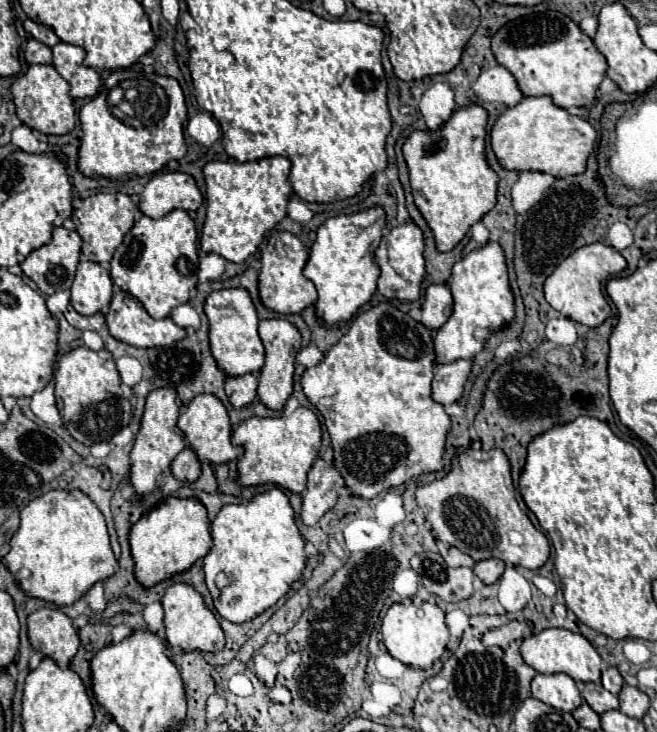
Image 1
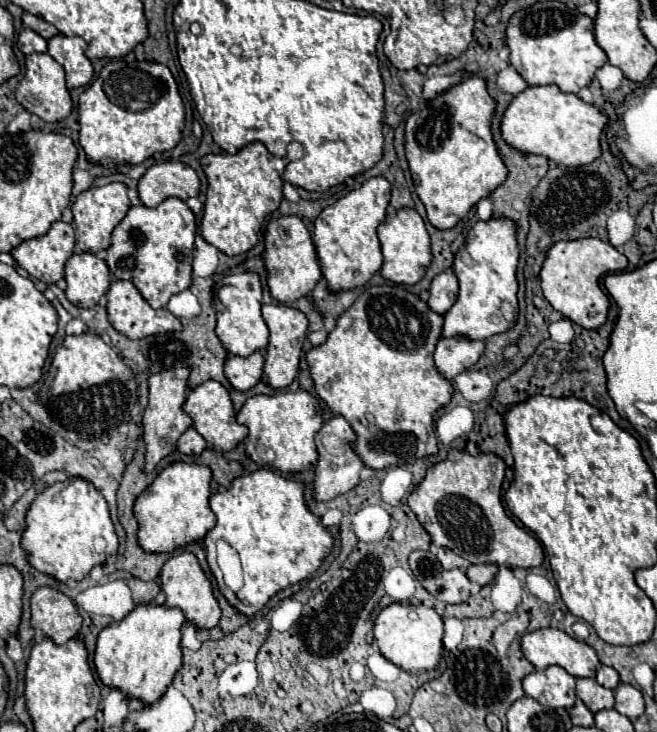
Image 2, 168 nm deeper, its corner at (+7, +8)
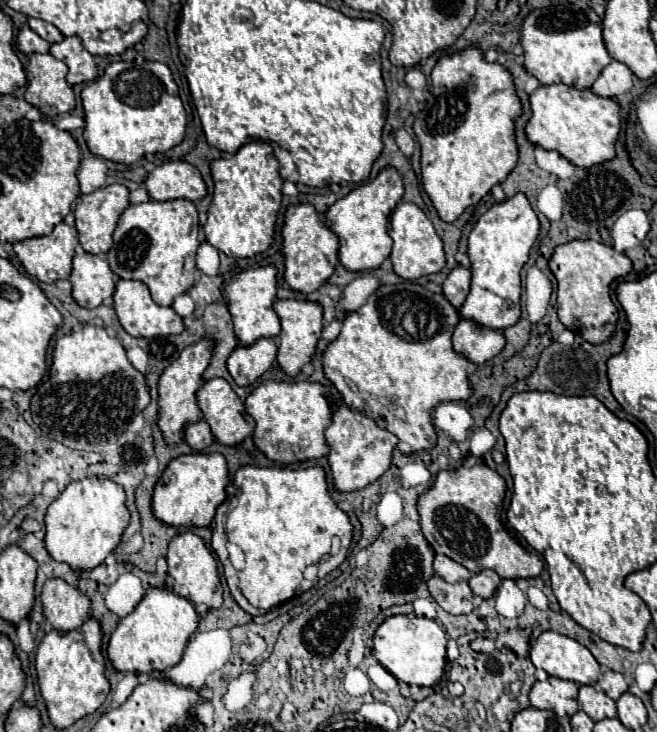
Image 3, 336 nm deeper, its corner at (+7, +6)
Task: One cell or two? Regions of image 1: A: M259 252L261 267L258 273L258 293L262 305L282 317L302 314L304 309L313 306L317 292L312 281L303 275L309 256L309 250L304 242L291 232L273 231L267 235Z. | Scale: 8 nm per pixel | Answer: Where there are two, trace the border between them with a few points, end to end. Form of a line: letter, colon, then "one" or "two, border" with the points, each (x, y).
A: one

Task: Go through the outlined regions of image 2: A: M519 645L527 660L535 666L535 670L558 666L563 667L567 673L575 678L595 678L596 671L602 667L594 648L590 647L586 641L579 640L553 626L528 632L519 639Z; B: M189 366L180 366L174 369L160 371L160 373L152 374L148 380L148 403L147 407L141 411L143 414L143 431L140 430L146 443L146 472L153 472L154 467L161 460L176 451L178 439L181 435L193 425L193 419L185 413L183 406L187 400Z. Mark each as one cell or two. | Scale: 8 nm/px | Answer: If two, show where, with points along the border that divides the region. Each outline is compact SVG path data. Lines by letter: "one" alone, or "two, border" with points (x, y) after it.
A: one
B: one

